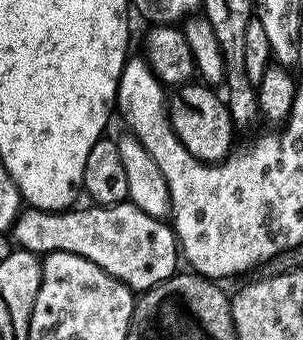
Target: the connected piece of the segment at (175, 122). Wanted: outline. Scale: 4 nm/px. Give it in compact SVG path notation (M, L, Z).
M190 84L176 87L168 95L169 123L175 136L201 162L216 164L225 161L234 149L235 131L226 106L226 99L216 94L216 89L205 84Z

